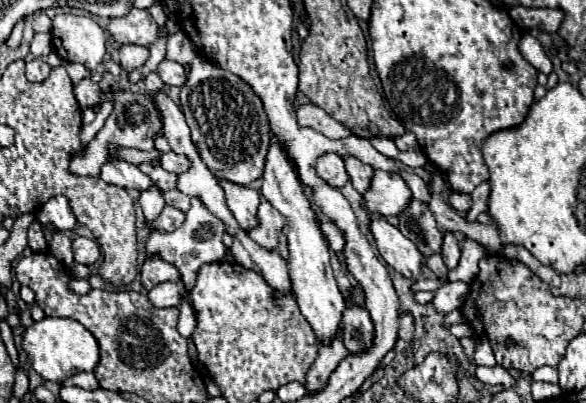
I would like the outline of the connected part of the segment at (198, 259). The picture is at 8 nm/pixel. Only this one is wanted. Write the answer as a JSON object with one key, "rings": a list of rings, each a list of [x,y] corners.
{"rings":[[[191,198],[191,208],[185,214],[185,222],[179,230],[171,232],[171,234],[163,234],[157,230],[149,232],[149,242],[147,242],[147,256],[151,254],[159,254],[163,260],[171,262],[177,266],[177,270],[181,272],[185,290],[191,290],[195,284],[195,274],[199,270],[199,266],[209,264],[209,262],[221,262],[227,254],[227,246],[223,246],[223,234],[225,234],[225,224],[213,216],[205,204],[199,198]]]}

